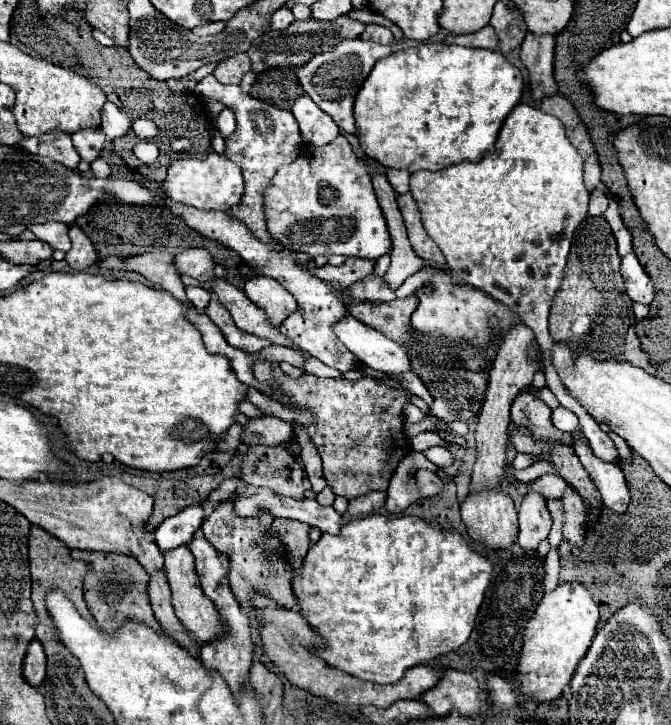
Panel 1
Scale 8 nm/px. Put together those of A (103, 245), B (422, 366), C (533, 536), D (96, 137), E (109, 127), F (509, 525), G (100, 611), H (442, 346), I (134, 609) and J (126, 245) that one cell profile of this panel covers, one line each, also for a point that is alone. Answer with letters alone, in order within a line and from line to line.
A J
B H
C
D
E
F
G I

